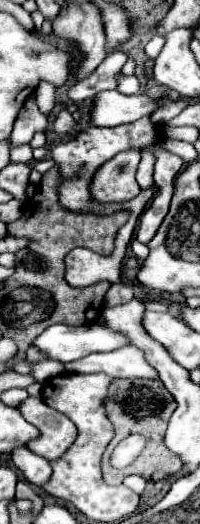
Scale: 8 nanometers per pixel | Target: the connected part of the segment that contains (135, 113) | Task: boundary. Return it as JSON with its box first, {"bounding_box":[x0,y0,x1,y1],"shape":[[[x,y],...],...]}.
{"bounding_box":[90,90,164,126],"shape":[[[118,90],[98,92],[94,96],[94,106],[90,110],[90,124],[92,126],[122,126],[140,120],[142,116],[152,114],[164,100],[152,100],[146,94],[124,96]]]}

